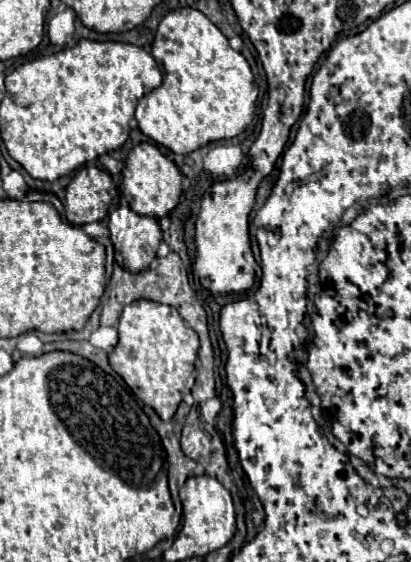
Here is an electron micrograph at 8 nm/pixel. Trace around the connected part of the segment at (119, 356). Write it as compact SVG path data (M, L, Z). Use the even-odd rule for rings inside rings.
M144 298L124 306L118 334L120 340L110 354L110 366L142 402L156 410L162 420L170 420L195 383L197 371L194 363L200 348L198 334L186 326L176 308Z

